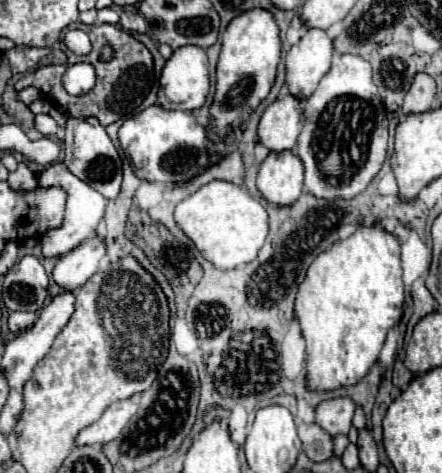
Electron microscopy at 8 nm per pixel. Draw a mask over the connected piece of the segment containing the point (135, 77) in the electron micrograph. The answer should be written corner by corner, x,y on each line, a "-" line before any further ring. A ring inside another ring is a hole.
74,22
62,32
62,36
72,28
80,28
90,36
92,52
88,56
76,56
72,50
66,48
66,44
58,42
58,48
62,48
70,56
68,64
64,64
64,66
70,66
74,62
92,64
94,70
96,70
96,88
88,90
82,96
70,96
62,86
64,66
46,66
46,68
42,68
42,72
38,70
38,90
44,94
44,98
48,98
52,104
60,106
72,118
94,116
94,118
98,118
98,122
102,126
108,126
108,124
112,124
120,118
132,116
138,110
138,106
142,104
142,100
146,98
146,94
150,92
150,88
154,86
154,82
156,82
154,62
152,62
152,56
150,56
148,48
144,44
140,44
138,40
134,40
128,32
124,32
122,28
112,26
112,24
90,24
90,26
86,26
82,22
-
104,44
110,44
112,52
114,52
114,58
110,62
100,62
100,48

